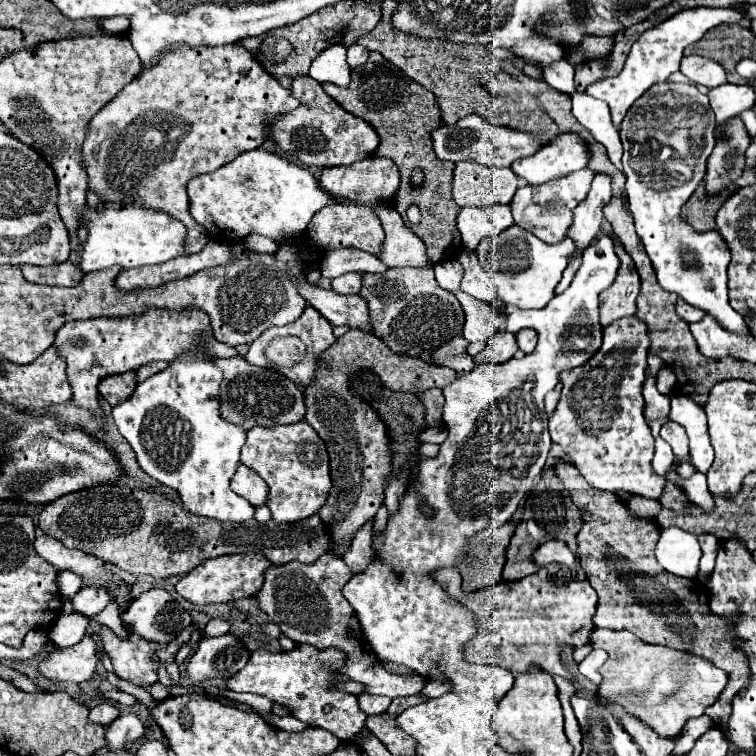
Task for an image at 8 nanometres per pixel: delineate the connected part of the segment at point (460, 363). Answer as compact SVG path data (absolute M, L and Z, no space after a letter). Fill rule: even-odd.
M453 337L453 341L445 343L443 347L439 347L433 355L431 355L431 363L433 365L443 365L453 369L457 375L469 373L471 369L475 369L475 361L473 357L467 355L467 341L463 337Z

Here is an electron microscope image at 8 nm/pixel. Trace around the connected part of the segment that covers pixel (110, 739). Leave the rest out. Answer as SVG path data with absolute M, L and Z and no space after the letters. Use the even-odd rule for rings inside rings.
M121 715L117 717L105 733L107 739L107 749L113 753L125 751L125 745L131 743L133 739L139 739L143 735L143 723L137 719L137 715Z

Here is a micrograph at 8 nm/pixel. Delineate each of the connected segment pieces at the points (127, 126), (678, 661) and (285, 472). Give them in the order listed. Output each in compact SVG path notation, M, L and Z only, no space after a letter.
M223 45L223 47L197 47L197 49L189 49L189 47L175 47L173 51L169 51L165 57L159 59L159 63L151 69L143 69L137 79L133 79L131 83L127 83L91 121L89 121L89 127L87 127L87 137L83 141L83 169L87 171L89 175L89 189L97 193L99 201L101 203L113 203L113 205L141 205L141 207L149 207L149 209L157 209L157 211L165 211L169 213L171 217L179 219L179 221L185 221L187 227L187 240L184 243L185 254L198 253L210 240L206 229L199 227L195 223L195 219L191 217L189 212L189 195L187 195L187 183L197 177L197 175L203 175L203 173L209 173L213 169L219 169L223 163L231 161L233 157L237 157L239 153L243 151L251 151L251 149L257 149L263 141L265 141L265 133L263 129L271 123L273 117L281 115L281 113L287 113L287 111L293 111L295 107L299 105L299 101L291 95L289 89L281 87L255 59L253 55L239 47L239 45Z
M595 629L591 645L609 653L609 659L599 669L603 681L597 695L607 703L621 705L627 713L653 727L661 737L671 739L679 735L687 719L703 715L705 707L715 703L727 685L727 673L717 669L711 661L687 651L645 643L629 631L613 633L609 629Z
M305 421L293 425L277 425L271 429L253 427L241 449L241 463L257 471L269 485L267 507L277 523L295 523L311 517L325 503L331 489L329 455L323 439Z

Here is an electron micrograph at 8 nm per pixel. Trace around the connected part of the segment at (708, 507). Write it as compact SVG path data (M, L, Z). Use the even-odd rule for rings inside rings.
M695 473L691 479L687 481L679 481L683 493L687 495L687 499L697 505L699 509L705 509L705 513L713 511L715 509L715 501L713 501L713 495L709 493L707 489L707 481L705 481L705 475L701 473Z

